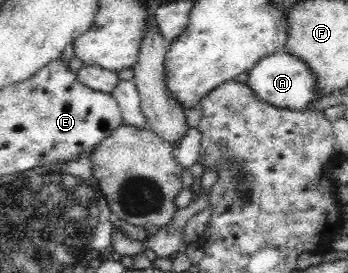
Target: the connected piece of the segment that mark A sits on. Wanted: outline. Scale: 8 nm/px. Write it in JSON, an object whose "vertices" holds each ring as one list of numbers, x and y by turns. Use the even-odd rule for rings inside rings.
{"vertices":[[286,51,274,52,259,59,248,71,247,86,254,95,283,110,301,110,311,101,320,98,315,92,315,75,311,74,306,63,299,57,290,55]]}

